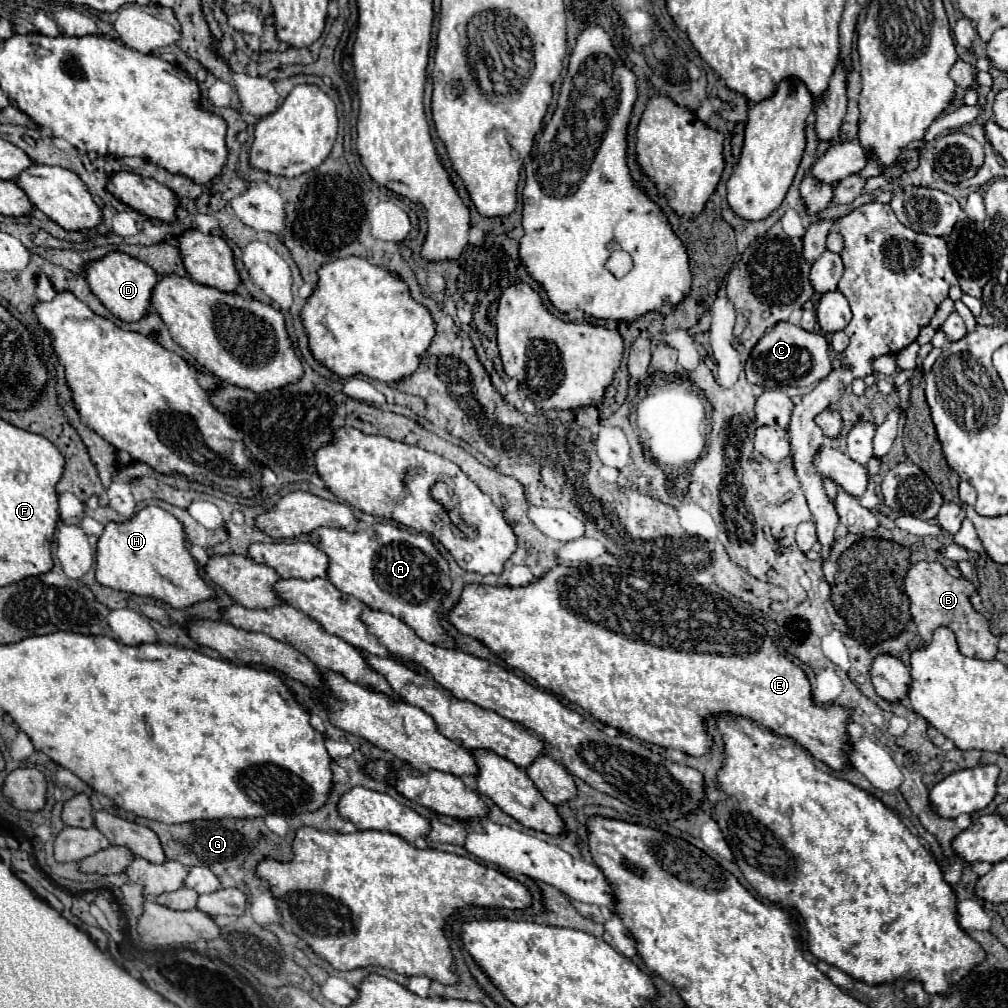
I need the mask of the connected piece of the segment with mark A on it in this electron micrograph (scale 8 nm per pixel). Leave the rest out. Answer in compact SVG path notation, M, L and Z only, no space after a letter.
M378 523L356 533L320 527L310 535L310 539L330 557L328 579L342 593L360 599L374 611L384 611L398 617L426 643L448 649L456 647L454 639L440 625L438 615L442 599L450 591L450 567L428 535L414 535L414 531L398 525Z

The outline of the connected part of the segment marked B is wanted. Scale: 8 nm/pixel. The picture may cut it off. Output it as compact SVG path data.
M920 561L910 567L906 575L906 595L910 597L910 613L912 621L918 627L918 633L922 635L922 641L928 643L932 637L932 631L936 627L950 627L956 633L958 647L966 657L976 659L994 659L998 653L998 637L990 631L990 623L984 615L976 613L970 605L970 595L974 593L974 585L968 579L956 579L946 573L946 569L940 563L932 561Z

